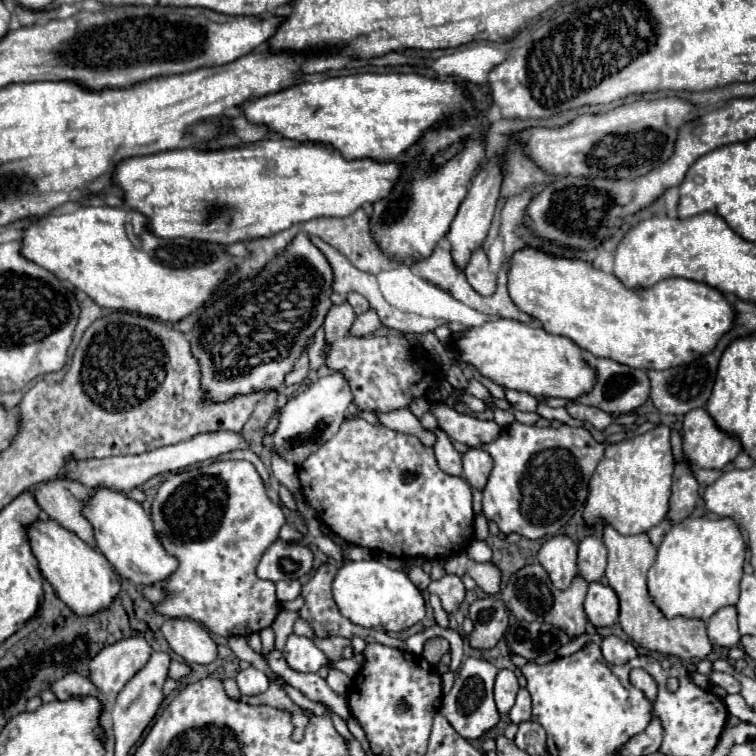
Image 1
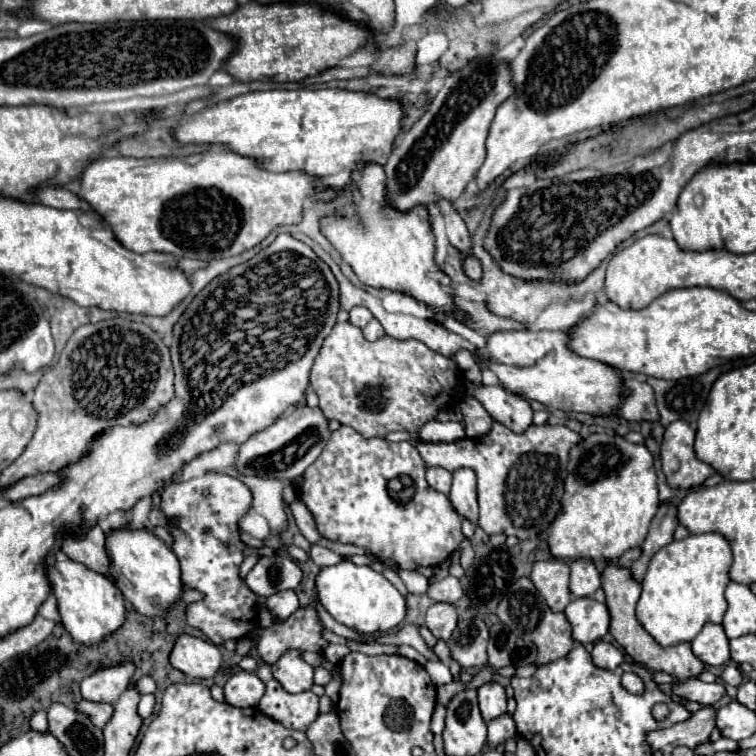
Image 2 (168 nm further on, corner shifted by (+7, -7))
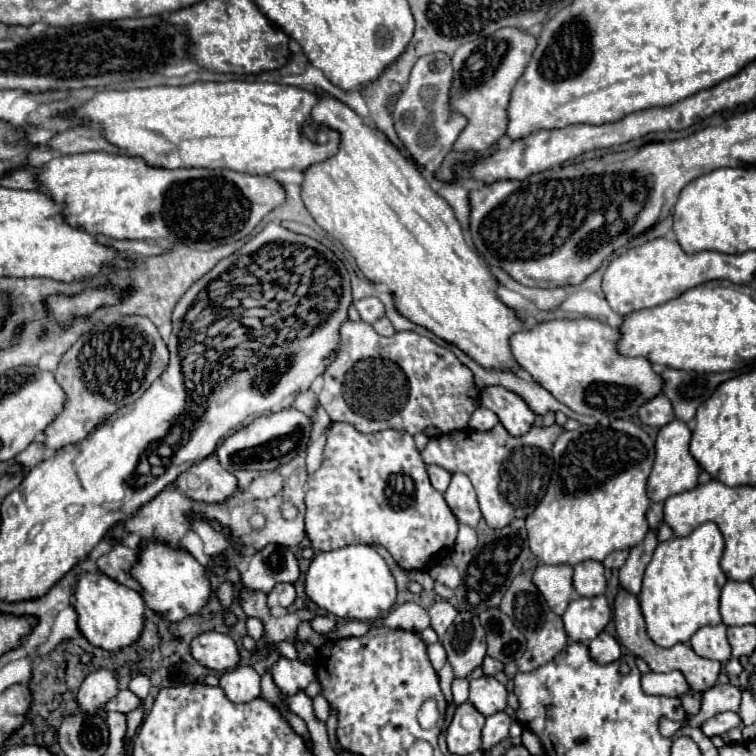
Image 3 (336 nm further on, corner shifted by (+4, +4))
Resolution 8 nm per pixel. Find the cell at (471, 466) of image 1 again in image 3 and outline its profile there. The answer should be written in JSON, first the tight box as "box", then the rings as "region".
{"box":[444,472,482,526],"region":[[[462,472],[452,474],[452,482],[448,486],[448,490],[444,492],[444,498],[448,502],[448,506],[452,508],[454,516],[458,518],[458,522],[468,524],[468,526],[476,526],[482,518],[478,500],[476,500],[476,492],[474,486],[470,482],[470,478]]]}

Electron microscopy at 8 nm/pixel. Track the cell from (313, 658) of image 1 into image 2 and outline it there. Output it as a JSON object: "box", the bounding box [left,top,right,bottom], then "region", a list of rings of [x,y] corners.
{"box":[271,651,313,693],"region":[[[287,651],[277,663],[271,665],[271,671],[289,693],[309,691],[313,687],[313,667],[301,659],[299,651]]]}

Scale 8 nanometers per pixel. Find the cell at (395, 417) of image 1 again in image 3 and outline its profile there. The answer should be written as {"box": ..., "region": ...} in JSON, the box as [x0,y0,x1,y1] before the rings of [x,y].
{"box":[422,424,564,528],"region":[[[502,424],[488,432],[458,430],[434,436],[422,450],[426,464],[438,464],[448,472],[464,472],[478,494],[480,510],[488,526],[504,528],[514,518],[528,518],[544,498],[554,468],[552,446],[564,432],[562,426],[532,426],[524,436],[510,436]]]}

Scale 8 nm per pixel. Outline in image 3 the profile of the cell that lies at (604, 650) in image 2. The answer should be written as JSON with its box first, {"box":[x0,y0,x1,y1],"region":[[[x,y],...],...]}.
{"box":[590,632,622,664],"region":[[[600,632],[592,642],[590,642],[590,656],[598,662],[598,664],[610,664],[616,662],[622,654],[620,644],[616,642],[614,636],[610,636],[608,632]]]}

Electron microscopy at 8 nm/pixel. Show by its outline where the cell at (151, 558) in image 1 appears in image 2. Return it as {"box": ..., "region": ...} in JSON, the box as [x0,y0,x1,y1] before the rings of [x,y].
{"box":[107,529,183,617],"region":[[[117,529],[107,535],[107,553],[111,559],[111,575],[115,585],[123,591],[125,599],[145,617],[165,615],[175,601],[179,601],[183,583],[179,559],[161,539],[157,539],[149,529]]]}

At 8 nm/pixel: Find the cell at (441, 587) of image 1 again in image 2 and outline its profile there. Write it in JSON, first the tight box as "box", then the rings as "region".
{"box":[425,603,457,641],"region":[[[435,603],[427,609],[427,617],[425,617],[425,627],[437,637],[447,641],[449,635],[455,631],[457,627],[457,611],[453,605],[449,603]]]}

